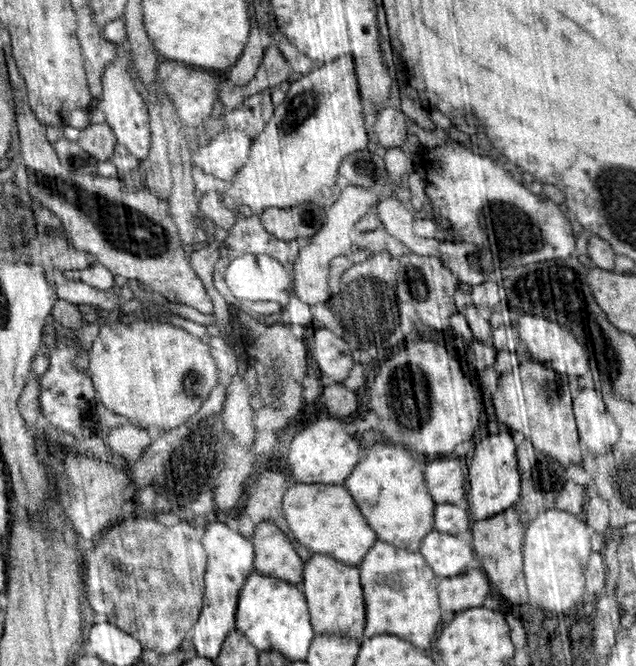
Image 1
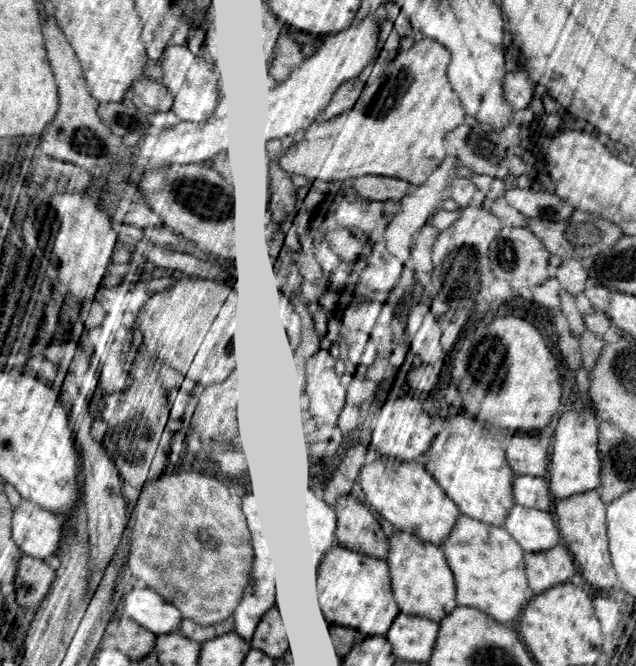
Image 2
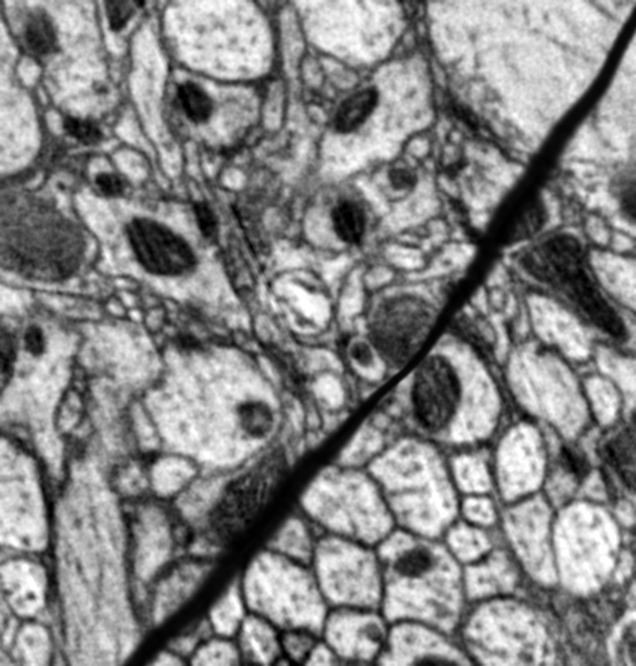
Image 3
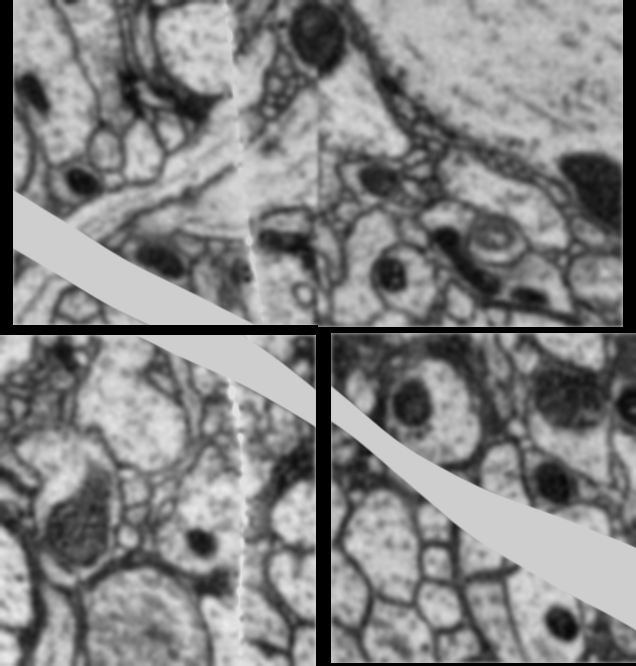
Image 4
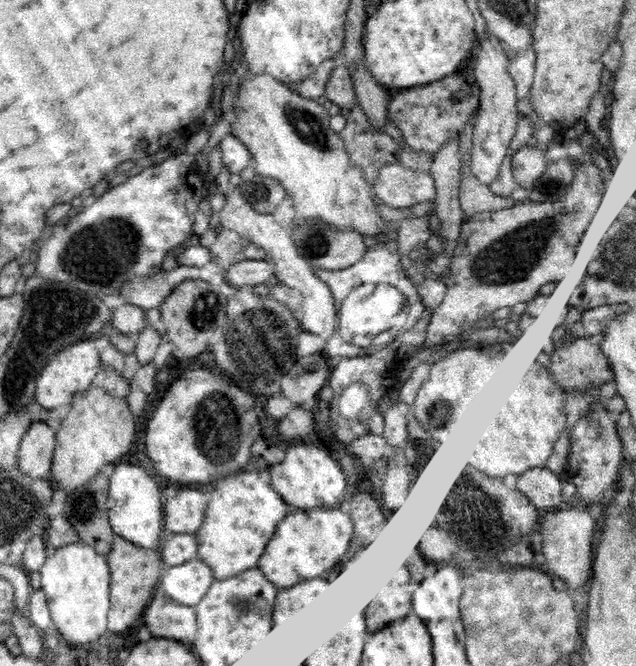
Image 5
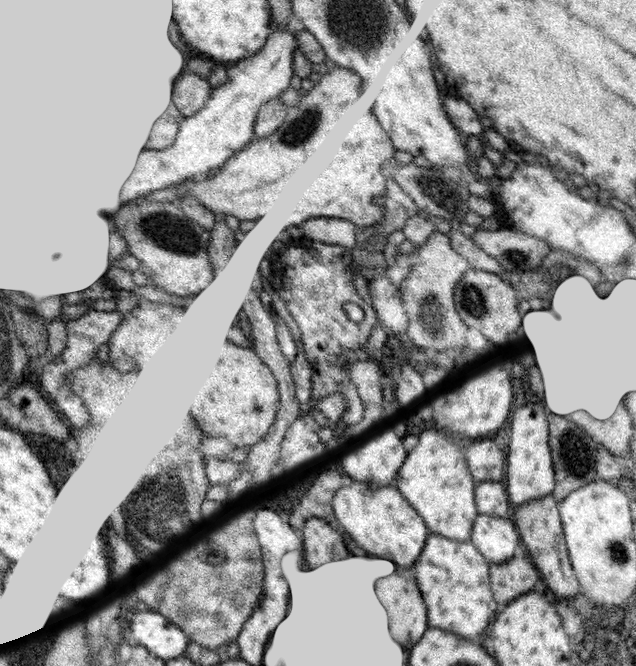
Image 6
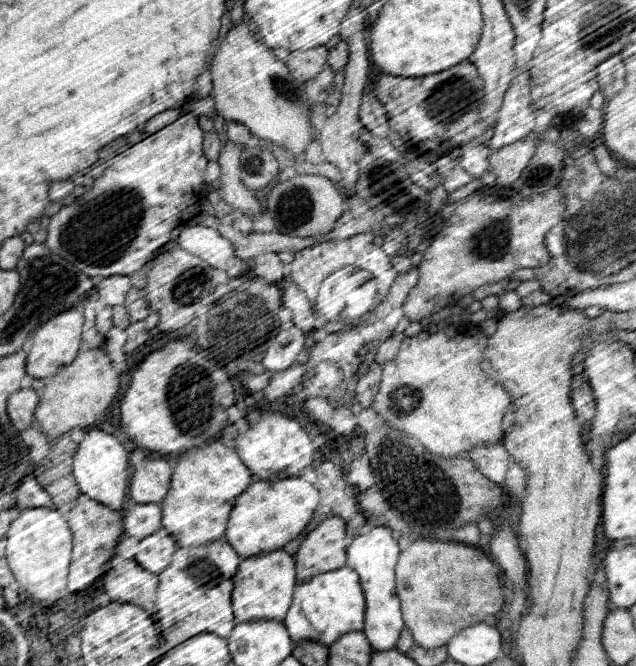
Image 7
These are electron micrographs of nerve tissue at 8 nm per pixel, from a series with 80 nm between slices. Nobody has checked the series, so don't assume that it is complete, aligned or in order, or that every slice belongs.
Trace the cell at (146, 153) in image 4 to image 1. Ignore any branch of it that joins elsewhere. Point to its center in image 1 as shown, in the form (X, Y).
(126, 113)

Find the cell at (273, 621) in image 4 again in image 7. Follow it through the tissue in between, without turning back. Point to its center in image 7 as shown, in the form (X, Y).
(323, 550)

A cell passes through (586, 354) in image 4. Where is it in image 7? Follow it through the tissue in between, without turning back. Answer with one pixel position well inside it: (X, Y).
(55, 345)

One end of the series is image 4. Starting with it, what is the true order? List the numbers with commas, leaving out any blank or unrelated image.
4, 6, 2, 1, 5, 3, 7

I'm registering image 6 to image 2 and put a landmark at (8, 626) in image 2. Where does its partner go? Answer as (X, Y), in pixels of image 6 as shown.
(21, 657)

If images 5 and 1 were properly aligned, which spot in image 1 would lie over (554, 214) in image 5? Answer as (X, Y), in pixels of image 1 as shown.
(77, 187)

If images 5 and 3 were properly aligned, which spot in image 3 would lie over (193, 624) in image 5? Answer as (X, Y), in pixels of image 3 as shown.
(466, 585)

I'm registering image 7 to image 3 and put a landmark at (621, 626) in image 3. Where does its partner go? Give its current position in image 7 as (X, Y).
(7, 631)

